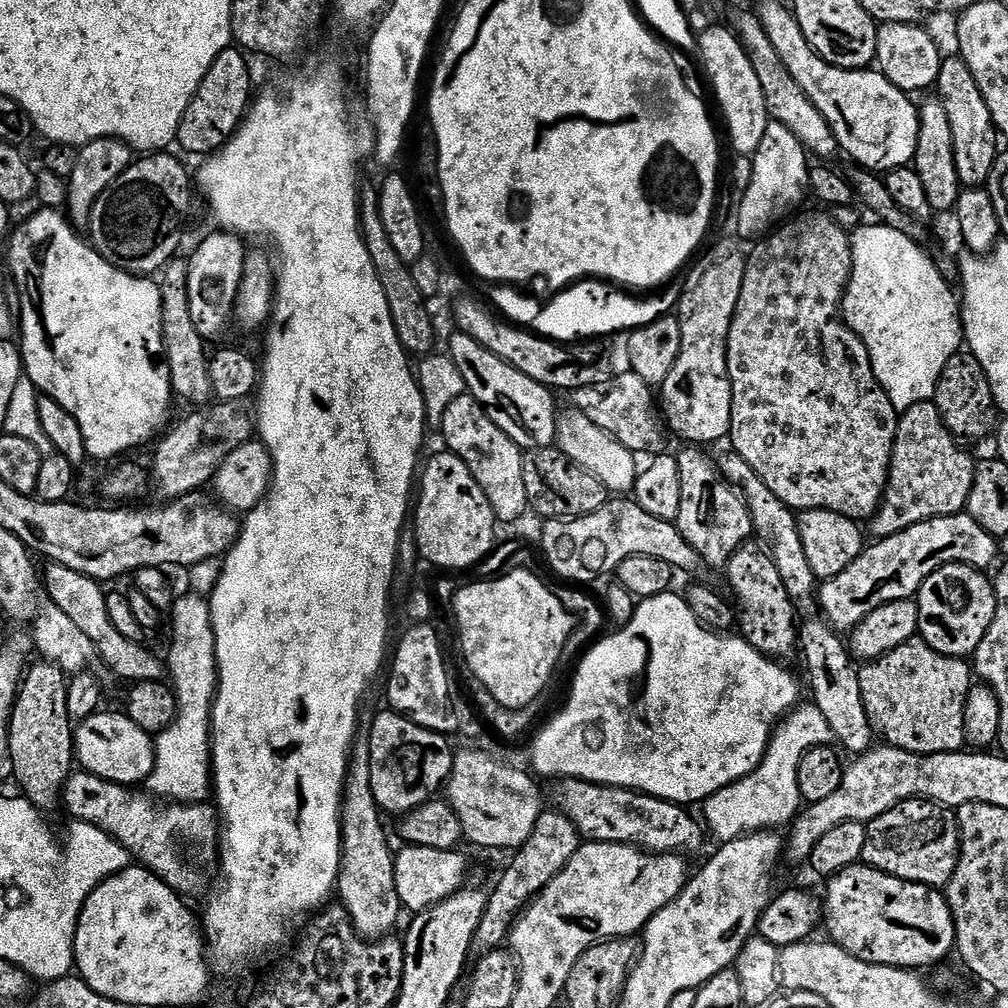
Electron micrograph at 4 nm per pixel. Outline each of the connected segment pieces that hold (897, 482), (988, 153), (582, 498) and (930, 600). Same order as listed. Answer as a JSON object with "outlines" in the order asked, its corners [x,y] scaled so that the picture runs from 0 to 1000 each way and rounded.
{"outlines":[[[[918,399],[896,406],[889,423],[889,438],[885,439],[885,458],[881,462],[881,478],[875,499],[864,513],[866,533],[886,532],[916,516],[926,516],[932,512],[946,512],[957,507],[960,490],[964,485],[966,456],[952,444],[953,441],[937,422],[928,400]]],[[[938,55],[933,61],[933,72],[928,86],[933,87],[931,98],[938,109],[938,117],[942,117],[942,133],[946,137],[946,161],[953,184],[960,187],[979,184],[980,174],[990,154],[990,132],[982,109],[974,97],[974,89],[970,89],[970,81],[966,81],[966,73],[962,73],[962,65],[958,65],[951,55]]],[[[549,442],[546,444],[529,444],[520,448],[520,473],[522,474],[522,490],[529,505],[540,511],[540,514],[570,514],[572,512],[584,512],[589,506],[593,506],[603,499],[605,489],[593,474],[589,474],[577,462],[573,462],[561,448]]],[[[939,560],[920,571],[909,586],[907,594],[911,601],[912,634],[923,640],[931,649],[949,653],[963,652],[974,633],[980,630],[980,622],[988,608],[988,584],[985,576],[976,571],[979,570],[973,564],[963,563],[960,560]]]]}

